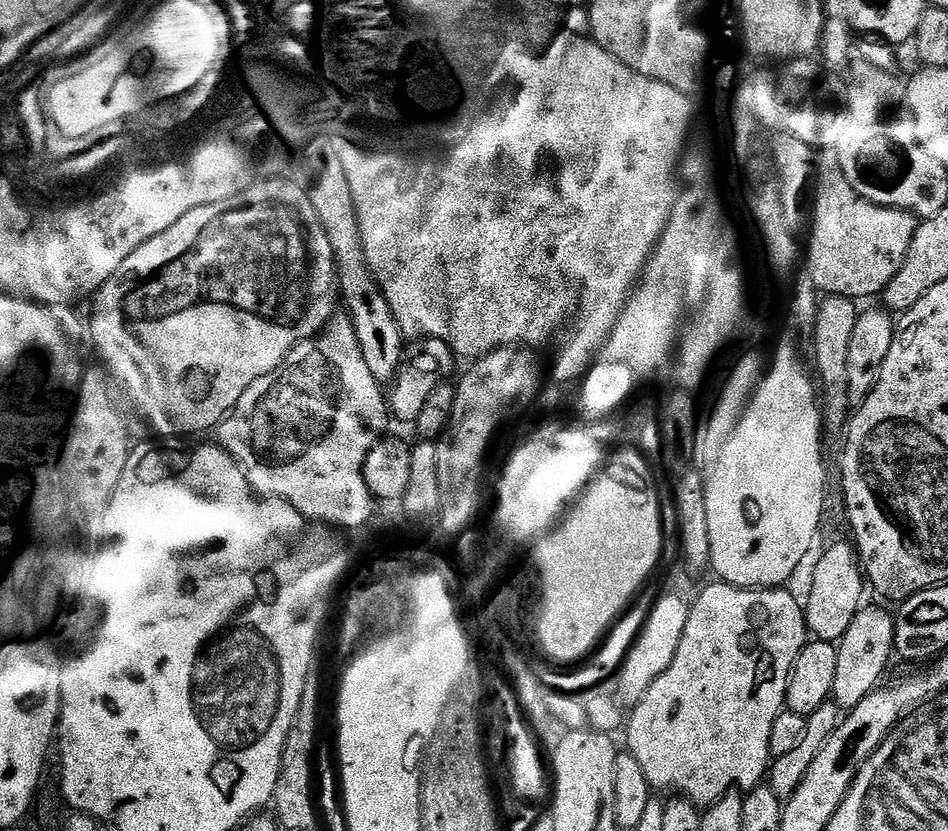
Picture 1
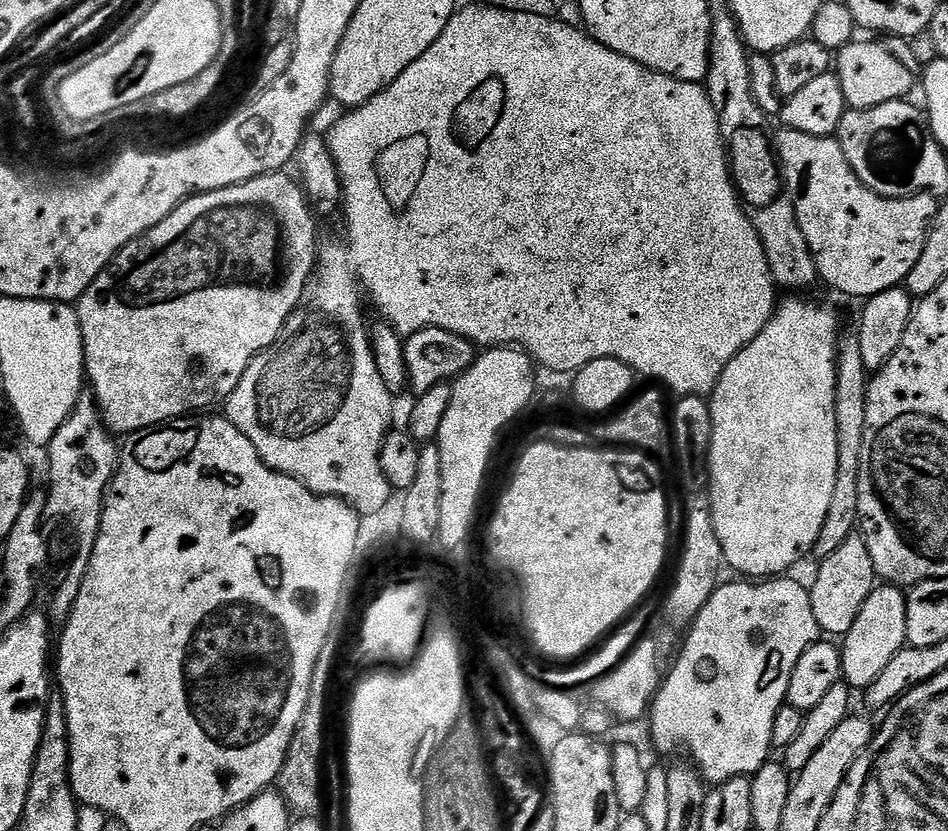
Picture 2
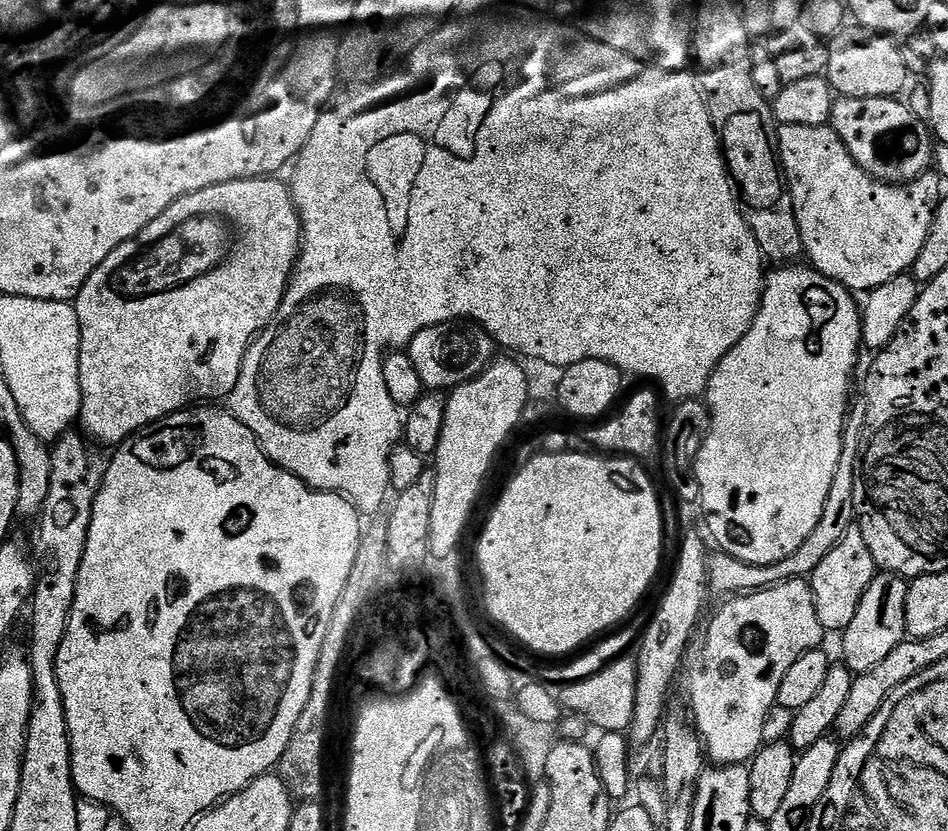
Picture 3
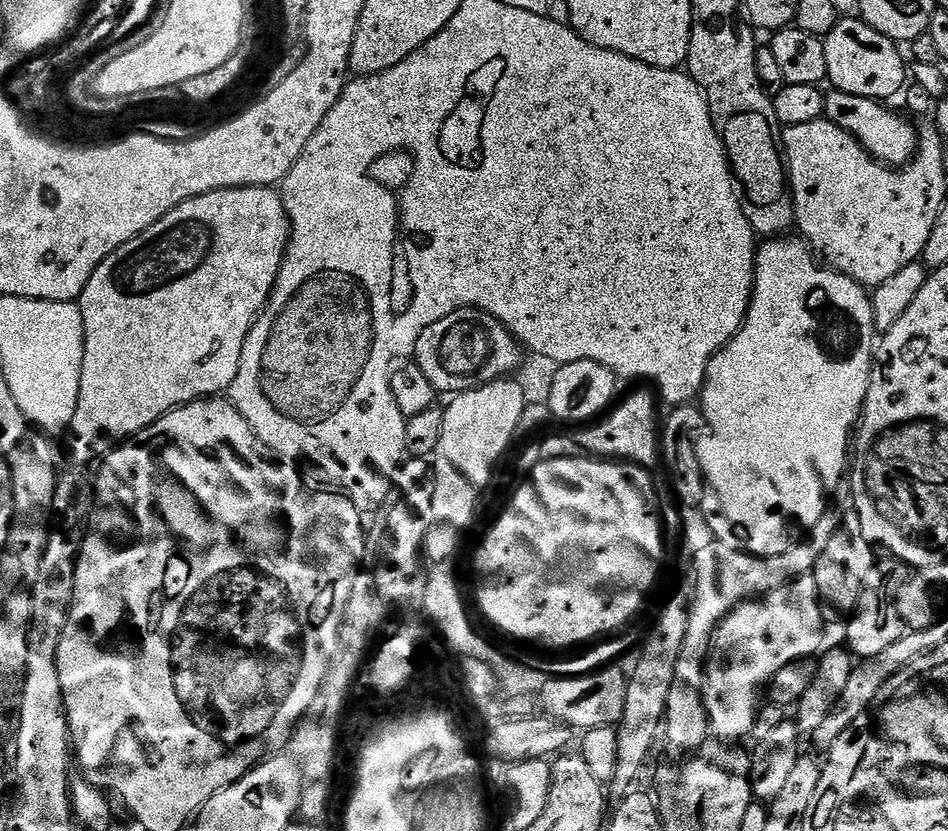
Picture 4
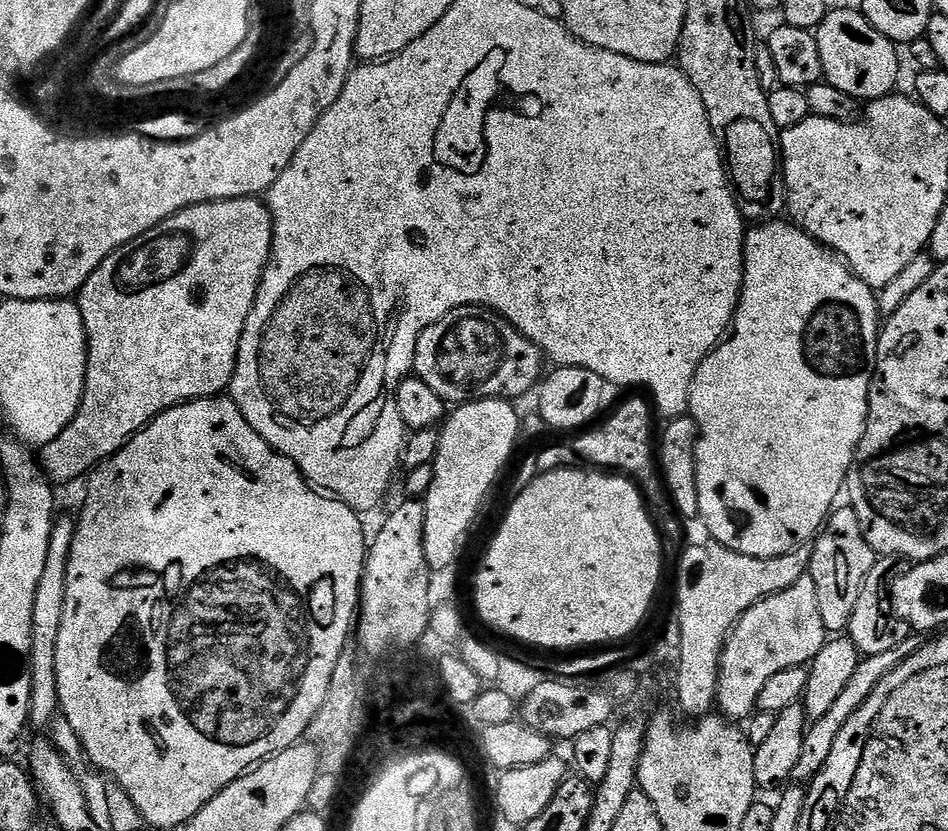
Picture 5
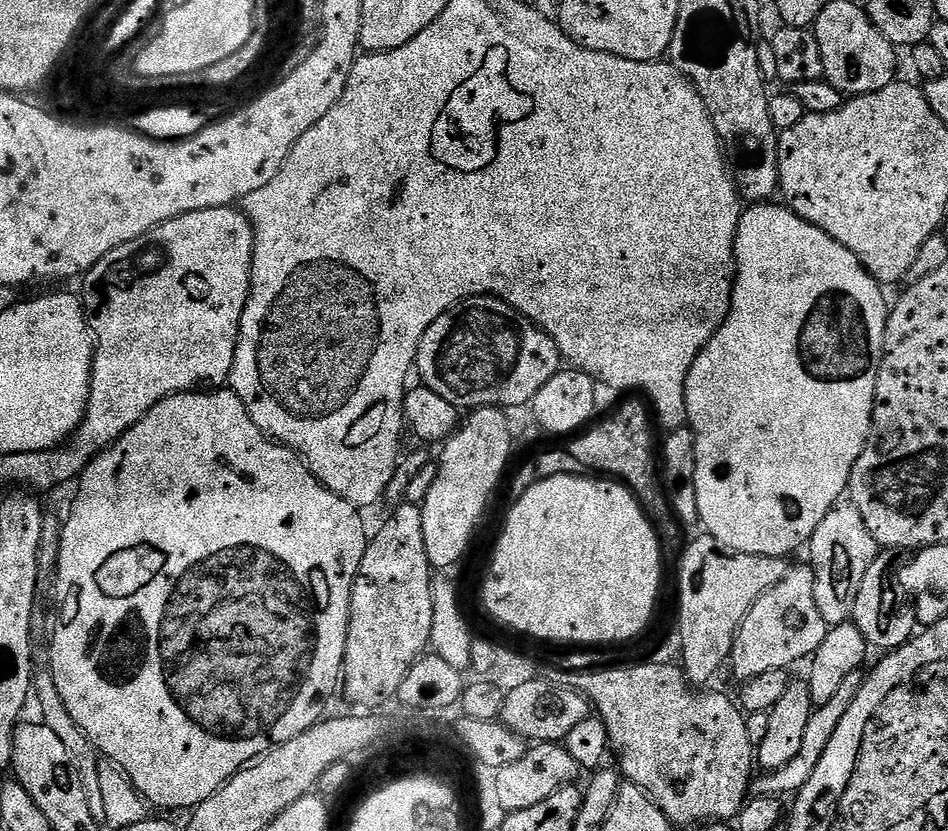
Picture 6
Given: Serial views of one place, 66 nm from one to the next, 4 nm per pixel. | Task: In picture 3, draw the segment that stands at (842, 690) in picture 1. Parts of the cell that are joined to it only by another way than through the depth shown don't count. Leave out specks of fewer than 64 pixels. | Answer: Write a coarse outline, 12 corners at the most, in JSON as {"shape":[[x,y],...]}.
{"shape":[[878,574],[844,629],[849,672],[906,640],[909,581]]}

